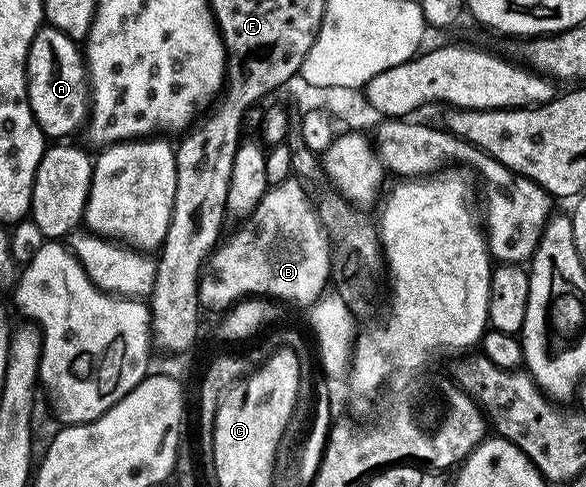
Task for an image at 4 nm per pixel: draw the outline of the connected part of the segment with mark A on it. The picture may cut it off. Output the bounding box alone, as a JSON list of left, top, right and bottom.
[26,25,90,141]

